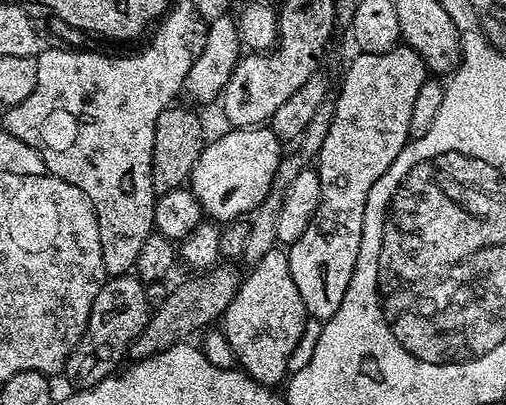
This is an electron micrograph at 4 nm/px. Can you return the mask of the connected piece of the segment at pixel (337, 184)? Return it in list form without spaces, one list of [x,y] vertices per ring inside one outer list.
[[[405,46],[393,48],[384,54],[358,52],[355,57],[346,68],[346,77],[342,80],[338,100],[333,101],[334,117],[330,123],[328,138],[324,138],[324,146],[316,154],[316,171],[322,183],[322,201],[308,230],[304,230],[297,242],[288,248],[292,282],[296,282],[296,290],[300,290],[306,315],[311,320],[323,322],[330,320],[332,314],[340,310],[340,302],[344,302],[348,282],[352,278],[352,270],[360,254],[360,238],[368,194],[372,186],[376,186],[376,182],[386,173],[388,166],[396,162],[400,150],[406,147],[411,139],[410,122],[412,105],[416,103],[416,90],[420,90],[420,86],[428,78],[428,69],[420,54]]]

